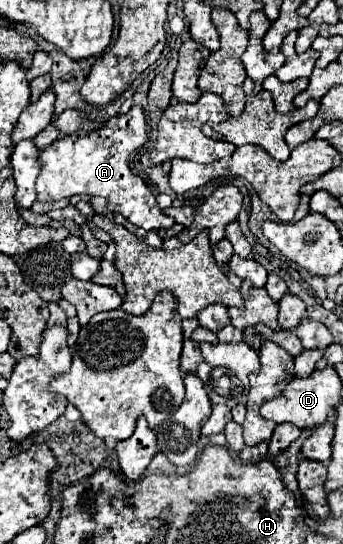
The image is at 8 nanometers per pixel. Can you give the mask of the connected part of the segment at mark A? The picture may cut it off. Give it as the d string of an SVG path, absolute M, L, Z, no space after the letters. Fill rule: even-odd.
M133 106L127 114L109 118L109 122L103 128L93 130L93 132L89 132L85 136L63 136L63 138L57 138L53 144L49 144L45 150L41 150L41 156L39 156L43 166L41 166L41 172L39 172L39 178L37 178L37 200L53 202L53 200L71 198L75 194L103 196L103 198L109 200L109 210L123 214L133 226L139 226L143 230L171 228L175 224L175 220L161 212L153 192L147 186L147 182L143 178L135 176L131 172L131 168L129 168L129 154L135 148L143 146L145 142L147 142L147 122L143 120L143 106Z

